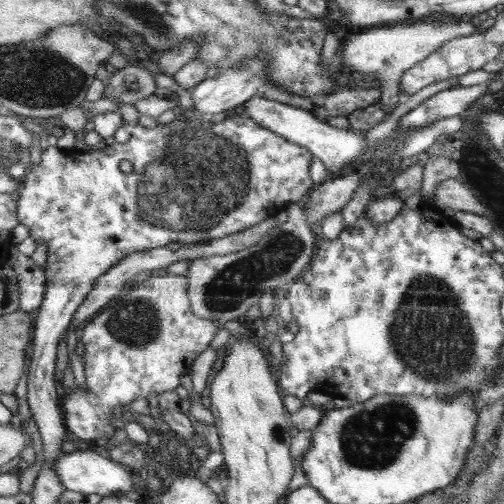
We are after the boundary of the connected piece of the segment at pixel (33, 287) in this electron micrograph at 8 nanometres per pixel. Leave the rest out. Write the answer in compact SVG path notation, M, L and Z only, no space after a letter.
M16 246L11 247L8 262L18 275L19 305L17 310L30 312L38 308L44 298L46 270L36 266L31 258L21 254Z

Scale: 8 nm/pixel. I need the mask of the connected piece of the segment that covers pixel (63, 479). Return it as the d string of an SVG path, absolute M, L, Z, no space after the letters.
M75 450L71 453L64 453L59 456L55 464L55 472L59 473L60 483L66 490L83 492L84 494L101 494L103 497L118 496L134 492L134 482L130 472L126 472L120 463L98 456L96 451Z

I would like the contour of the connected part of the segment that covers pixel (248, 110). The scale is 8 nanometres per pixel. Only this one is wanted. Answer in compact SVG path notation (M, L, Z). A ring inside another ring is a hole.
M258 94L252 95L251 99L243 102L237 111L241 111L248 118L255 120L255 123L261 127L263 126L283 136L284 140L290 140L294 144L299 144L307 148L312 156L318 157L324 163L329 177L337 176L338 172L344 166L349 166L365 149L365 136L367 135L367 131L354 133L351 126L348 129L331 127L324 119L320 119L314 115L312 111L274 101L273 99L267 99Z

